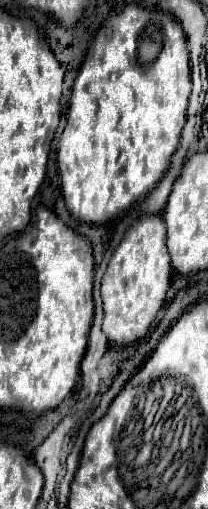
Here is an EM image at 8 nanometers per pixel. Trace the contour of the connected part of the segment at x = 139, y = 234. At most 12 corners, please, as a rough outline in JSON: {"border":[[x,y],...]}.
{"border":[[143,214],[101,280],[103,332],[143,338],[165,304],[165,222]]}

